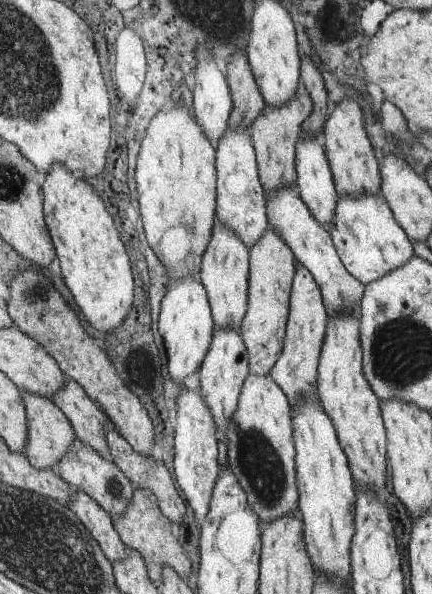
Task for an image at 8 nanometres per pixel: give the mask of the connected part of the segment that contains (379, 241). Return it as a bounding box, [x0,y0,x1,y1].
[329,194,415,284]

